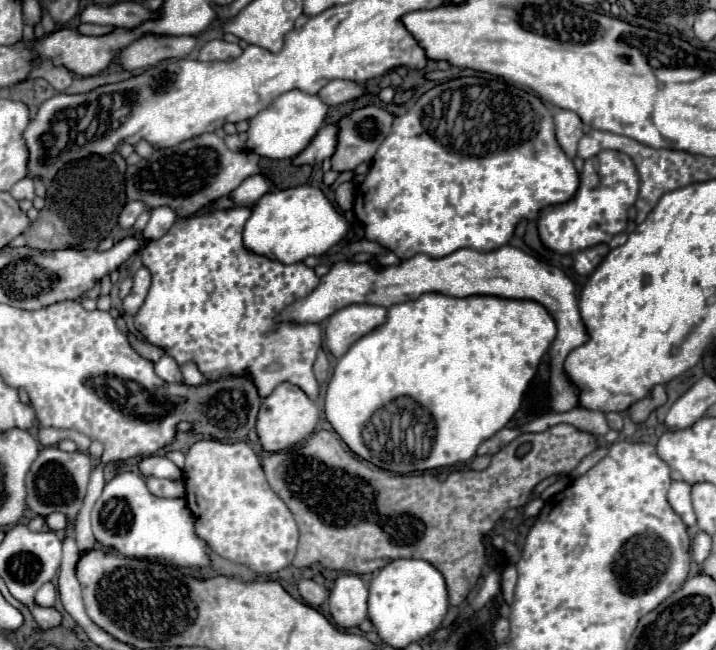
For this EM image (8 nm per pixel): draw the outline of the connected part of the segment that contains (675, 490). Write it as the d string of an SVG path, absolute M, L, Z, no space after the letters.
M672 482L668 490L668 502L674 508L674 512L688 524L696 524L696 514L692 510L692 500L690 500L690 484L686 482Z

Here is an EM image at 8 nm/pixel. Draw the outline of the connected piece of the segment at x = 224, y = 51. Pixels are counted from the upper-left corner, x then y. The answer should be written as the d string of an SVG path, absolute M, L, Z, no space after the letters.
M210 40L200 48L198 60L202 60L202 62L230 60L230 58L236 58L240 54L242 54L242 50L240 50L238 44L230 44L230 42L224 42L224 40Z

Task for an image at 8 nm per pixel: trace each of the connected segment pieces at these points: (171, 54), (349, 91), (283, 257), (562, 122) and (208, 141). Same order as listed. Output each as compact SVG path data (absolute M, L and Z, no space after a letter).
M142 36L120 52L120 62L126 70L154 66L170 58L186 58L196 48L194 36Z
M332 80L330 84L326 84L318 96L330 104L330 106L336 106L336 104L344 104L348 100L354 100L354 98L360 98L362 94L366 94L368 90L364 86L360 86L358 82L352 82L352 80Z
M296 186L274 190L264 194L252 206L250 220L246 220L244 226L244 248L282 264L302 262L308 256L322 256L344 238L348 230L348 216L352 214L348 212L346 216L340 216L320 188Z
M558 110L554 114L554 122L556 122L556 138L562 146L562 150L566 152L568 158L574 158L576 148L578 148L578 140L584 136L582 120L578 118L576 112Z
M202 134L182 142L176 148L154 150L150 158L140 160L126 170L126 194L130 200L142 200L148 208L170 206L176 210L178 218L192 216L202 206L226 196L238 184L258 174L260 156L250 150L232 152L224 140L216 134Z

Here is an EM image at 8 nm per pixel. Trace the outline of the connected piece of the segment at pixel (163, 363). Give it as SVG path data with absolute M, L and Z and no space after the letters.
M162 356L154 364L154 370L156 370L156 376L160 376L164 382L170 382L170 384L182 382L182 372L180 372L178 364L170 356Z

